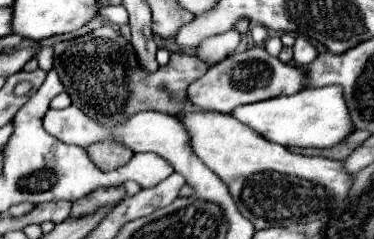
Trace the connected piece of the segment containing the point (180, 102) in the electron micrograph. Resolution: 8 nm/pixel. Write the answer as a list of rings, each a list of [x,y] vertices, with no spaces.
[[[102,26],[92,34],[58,42],[54,46],[54,68],[72,98],[86,116],[100,122],[122,122],[140,110],[178,114],[184,106],[186,88],[204,76],[208,66],[196,56],[174,52],[166,66],[154,74],[144,74],[134,58],[134,48],[112,26]]]

